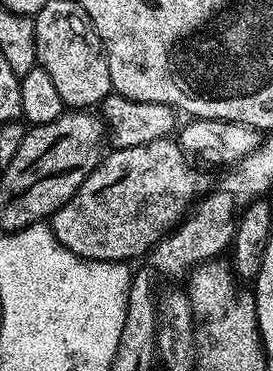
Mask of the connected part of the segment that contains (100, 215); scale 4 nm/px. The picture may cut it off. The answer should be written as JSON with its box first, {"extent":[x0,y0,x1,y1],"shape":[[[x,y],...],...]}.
{"extent":[52,139,201,263],"shape":[[[172,139],[125,149],[113,148],[101,160],[99,167],[85,179],[82,187],[78,187],[74,196],[58,212],[52,214],[52,236],[63,249],[85,257],[87,261],[128,263],[131,262],[131,257],[140,257],[143,253],[145,256],[187,214],[190,203],[195,202],[201,192],[199,175],[187,169],[184,161],[186,162],[184,151]]]}

